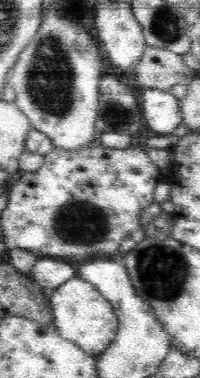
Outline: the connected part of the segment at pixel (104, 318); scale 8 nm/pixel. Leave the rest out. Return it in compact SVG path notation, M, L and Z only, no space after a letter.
M78 278L68 279L62 286L49 291L53 323L62 338L75 342L88 356L98 357L116 336L119 322L110 301L98 289Z

